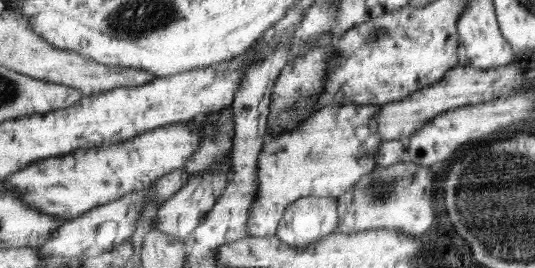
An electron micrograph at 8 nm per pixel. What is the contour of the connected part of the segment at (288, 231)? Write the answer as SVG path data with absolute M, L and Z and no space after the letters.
M300 198L287 207L276 235L285 244L306 248L331 235L336 223L339 223L339 214L334 198Z

